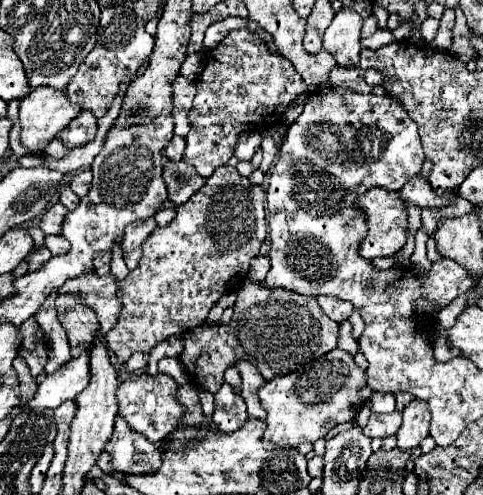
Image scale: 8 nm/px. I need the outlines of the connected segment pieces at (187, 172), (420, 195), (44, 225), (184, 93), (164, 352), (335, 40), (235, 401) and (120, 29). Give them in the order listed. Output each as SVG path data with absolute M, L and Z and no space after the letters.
M168 161L164 165L164 181L170 191L168 199L174 205L186 203L192 193L196 193L204 185L204 179L186 161Z
M414 175L400 191L398 191L400 199L404 203L414 203L418 205L420 209L440 209L440 207L446 207L450 205L456 197L458 197L458 191L456 189L448 189L444 193L436 193L430 183L420 177L420 175Z
M54 203L40 219L40 229L44 231L44 235L60 235L62 219L66 213L68 213L68 209L62 203Z
M178 75L172 81L172 87L174 87L174 109L172 109L174 133L184 137L190 129L188 111L192 109L192 101L194 101L194 95L196 95L196 85L194 85L194 81Z
M174 337L174 339L166 339L162 343L158 343L152 351L150 351L150 361L148 361L148 367L146 371L148 373L158 373L158 361L162 357L178 357L184 349L184 339L182 337Z
M340 9L324 33L324 49L340 67L356 67L360 55L362 17L356 11Z
M222 385L216 393L214 393L214 413L212 413L212 421L214 425L224 431L236 431L240 429L248 419L246 413L246 403L244 399L230 387L230 385Z
M118 5L118 7L104 7L98 33L96 33L96 45L84 59L84 63L78 67L76 75L70 79L66 93L68 101L72 105L78 105L84 111L92 111L96 119L102 119L106 111L110 109L114 97L120 91L120 85L126 77L136 75L140 65L150 57L154 49L154 37L146 33L144 29L146 21L138 19L132 11L132 7Z

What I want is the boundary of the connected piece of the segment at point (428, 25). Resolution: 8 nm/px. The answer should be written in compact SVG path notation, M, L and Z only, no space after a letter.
M426 17L422 23L420 23L420 33L422 33L422 39L426 43L430 43L434 39L438 31L438 19L432 19L432 17Z

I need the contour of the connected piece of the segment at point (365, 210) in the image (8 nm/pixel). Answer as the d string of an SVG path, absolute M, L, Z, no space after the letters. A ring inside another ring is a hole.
M368 189L360 197L356 197L356 207L358 211L362 211L362 217L368 225L368 233L362 239L358 253L364 259L392 257L406 243L406 231L408 231L408 213L406 213L406 207L402 207L402 201L398 199L398 195L388 189Z

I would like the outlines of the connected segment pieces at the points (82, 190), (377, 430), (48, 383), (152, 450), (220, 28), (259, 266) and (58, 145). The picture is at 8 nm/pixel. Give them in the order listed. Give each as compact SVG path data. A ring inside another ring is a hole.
M82 169L78 173L74 173L70 177L70 187L78 197L84 197L90 189L90 181L92 181L92 171L90 169Z
M392 411L388 415L378 415L378 413L372 413L370 415L370 421L368 425L362 429L362 433L366 437L378 437L378 439L384 439L388 435L396 435L396 431L400 429L400 423L402 423L402 413L400 411Z
M90 349L82 351L78 359L72 359L68 365L62 365L52 375L40 383L36 397L30 399L26 407L30 409L56 409L76 395L90 383Z
M118 415L112 439L106 447L112 447L112 463L116 471L124 475L154 473L160 465L160 449L144 435L134 433L128 423Z
M226 17L214 25L210 25L206 29L206 37L204 37L204 47L206 49L214 49L222 37L232 31L232 29L242 29L242 27L248 27L248 19L240 19L240 17Z
M258 255L254 261L252 261L252 265L250 265L250 279L254 279L254 281L262 281L264 277L266 277L266 273L268 273L268 269L270 269L270 261L268 261L268 257L262 257L262 255Z
M54 137L52 139L52 143L50 143L50 147L46 147L46 151L44 151L48 157L54 157L54 159L62 159L66 153L68 153L68 147L58 139L58 137Z

